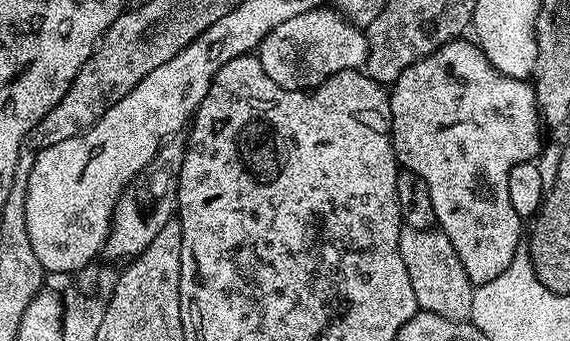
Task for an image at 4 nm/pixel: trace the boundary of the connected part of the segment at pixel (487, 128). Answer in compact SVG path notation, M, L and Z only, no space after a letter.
M459 39L444 43L432 55L409 65L394 80L389 94L390 135L394 138L399 166L428 183L437 228L456 247L468 279L475 287L492 283L512 263L520 251L518 244L524 241L524 219L516 215L512 199L508 199L508 175L516 163L535 160L542 149L544 122L538 112L533 84L501 73L473 40Z

